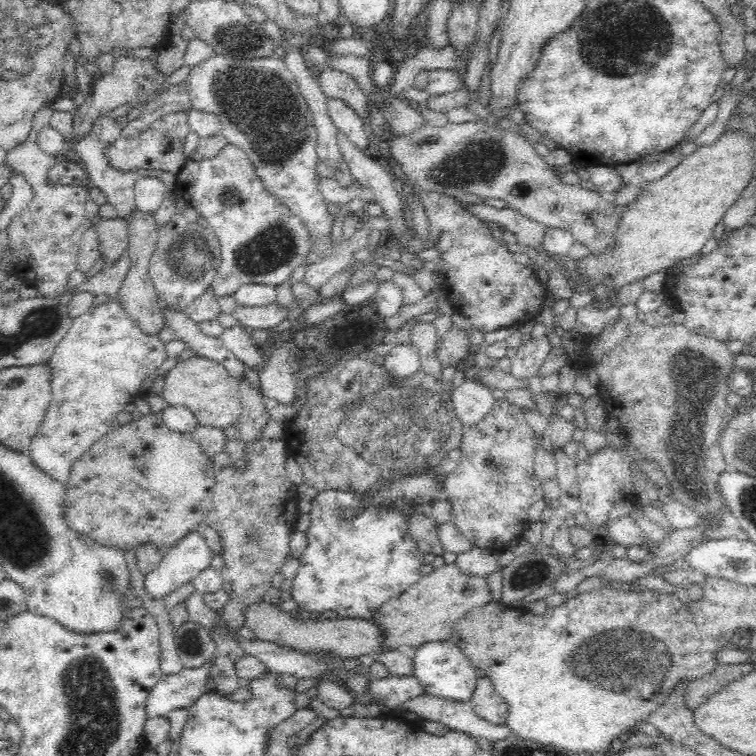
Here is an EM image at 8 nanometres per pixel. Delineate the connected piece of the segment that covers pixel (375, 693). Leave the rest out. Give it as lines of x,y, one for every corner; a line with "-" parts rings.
390,674
388,678
372,678
367,686
367,694
369,694
371,702
378,705
384,704
390,711
397,711
402,702
424,694
424,690
413,674
410,676

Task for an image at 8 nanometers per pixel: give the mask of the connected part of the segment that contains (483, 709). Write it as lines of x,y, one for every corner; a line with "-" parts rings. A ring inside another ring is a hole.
488,677
477,680
469,703
473,712
490,724
505,724
508,714
506,701
495,691
494,685

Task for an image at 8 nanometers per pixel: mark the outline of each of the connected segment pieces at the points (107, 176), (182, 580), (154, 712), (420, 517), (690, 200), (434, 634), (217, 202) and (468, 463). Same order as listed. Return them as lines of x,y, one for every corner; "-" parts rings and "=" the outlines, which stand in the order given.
86,135
74,141
70,149
80,156
85,172
88,172
89,185
107,196
107,202
116,208
118,218
125,222
136,210
134,185
138,178
134,171
121,171
110,166
104,148
105,143
=
196,530
190,531
165,552
153,571
145,574
145,591
155,598
163,598
210,567
213,555
202,535
=
214,659
198,668
182,668
176,674
162,675
150,689
145,704
146,721
164,716
176,708
189,709
206,693
206,679
=
416,509
407,520
407,529
410,537
416,542
423,553
432,553
441,556
445,550
440,543
437,528
430,517
426,517
422,509
=
742,129
726,131
711,145
700,145
690,156
680,161
670,172
658,180
648,181
636,200
626,206
620,215
618,230
614,234
614,244
610,249
598,255
590,253
577,261
577,268
583,280
589,284
602,284
610,290
619,291
634,280
643,280
652,273
666,272
669,267
679,266
684,259
690,259
700,253
724,213
738,200
738,196
748,186
755,171
754,140
=
446,563
431,573
422,574
418,582
409,586
402,594
387,600
372,616
372,621
379,624
384,633
381,650
400,650
404,646
417,649
418,645
427,642
449,640
457,620
472,608
492,600
486,576
470,576
462,573
456,563
=
227,143
214,157
187,160
176,177
175,191
187,206
206,219
217,236
222,264
212,282
217,298
234,295
244,284
278,285
306,260
313,238
304,223
263,187
250,159
237,146
=
506,399
496,400
494,408
480,422
465,427
458,468
444,480
443,490
451,506
450,522
474,547
501,552
512,540
520,539
529,521
528,509
544,498
542,480
535,475
535,452
540,445
524,413
524,409

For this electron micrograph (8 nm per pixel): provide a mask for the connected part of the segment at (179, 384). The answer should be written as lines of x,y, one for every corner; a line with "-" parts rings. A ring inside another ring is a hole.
202,356
178,360
165,374
161,397
168,405
188,408
200,425
212,428
224,429
233,426
242,412
238,380
224,366

